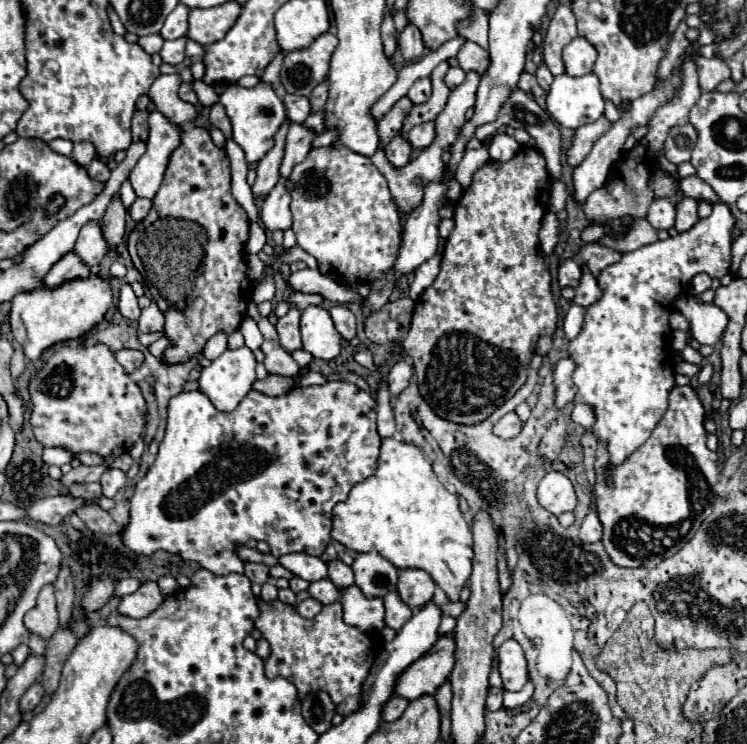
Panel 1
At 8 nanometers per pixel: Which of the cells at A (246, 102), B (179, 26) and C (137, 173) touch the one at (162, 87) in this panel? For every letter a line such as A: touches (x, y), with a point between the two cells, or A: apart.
A: apart
B: apart
C: touches (168, 118)

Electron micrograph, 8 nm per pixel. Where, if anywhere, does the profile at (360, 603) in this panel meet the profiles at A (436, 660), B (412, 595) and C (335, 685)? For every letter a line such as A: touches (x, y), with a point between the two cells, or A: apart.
A: apart
B: apart
C: touches (353, 625)

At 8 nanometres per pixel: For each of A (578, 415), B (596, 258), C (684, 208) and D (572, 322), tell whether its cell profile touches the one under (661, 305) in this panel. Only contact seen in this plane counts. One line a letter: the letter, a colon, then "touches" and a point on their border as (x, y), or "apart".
A: touches (592, 411)
B: touches (610, 265)
C: touches (689, 229)
D: touches (582, 326)

